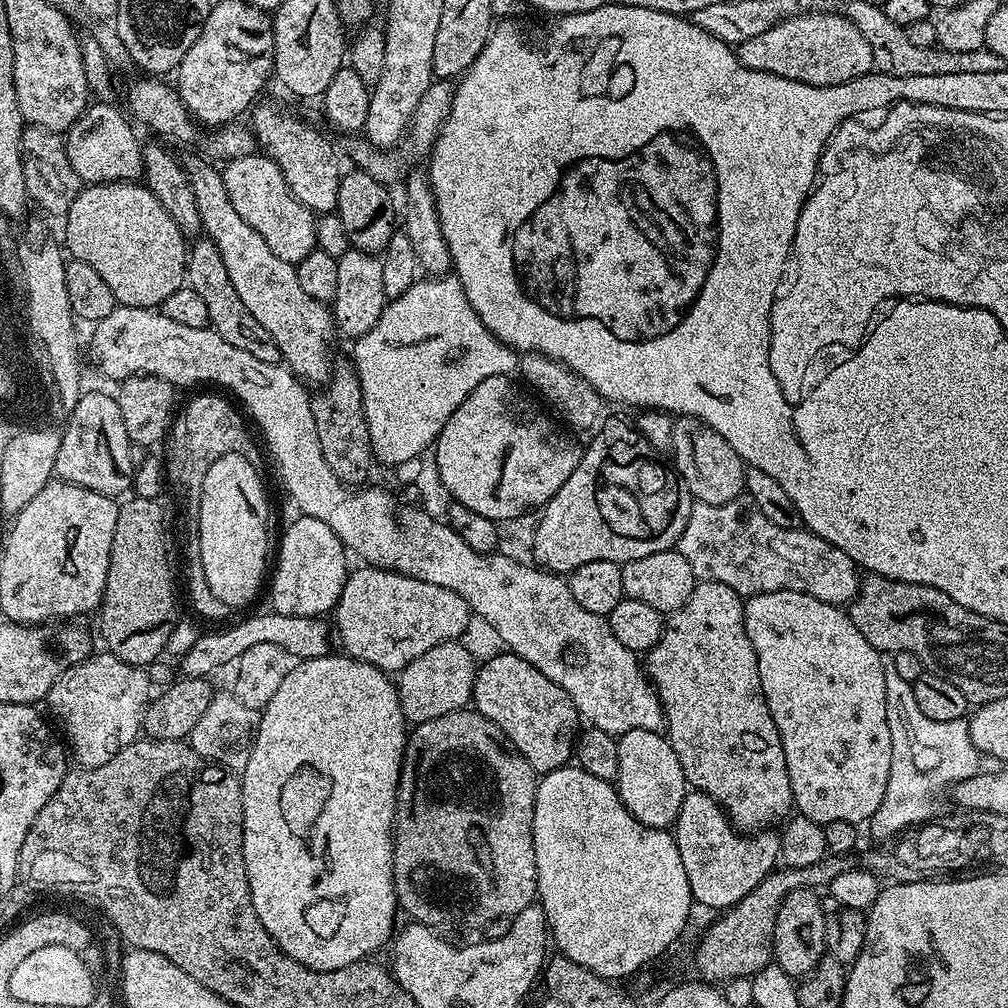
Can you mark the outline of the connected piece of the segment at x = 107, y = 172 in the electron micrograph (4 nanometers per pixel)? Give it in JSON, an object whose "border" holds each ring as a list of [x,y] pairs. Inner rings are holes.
{"border":[[[89,103],[66,133],[64,149],[68,161],[85,185],[113,184],[119,180],[136,182],[143,177],[142,140],[132,129],[133,121],[118,109],[116,104]]]}

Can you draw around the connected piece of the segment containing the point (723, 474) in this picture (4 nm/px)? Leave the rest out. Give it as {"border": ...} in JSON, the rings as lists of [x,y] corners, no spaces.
{"border":[[[676,416],[673,426],[671,455],[676,455],[675,471],[679,472],[684,485],[690,490],[693,501],[710,506],[722,506],[731,500],[741,499],[746,465],[734,446],[718,434],[709,424],[701,424],[693,416]]]}

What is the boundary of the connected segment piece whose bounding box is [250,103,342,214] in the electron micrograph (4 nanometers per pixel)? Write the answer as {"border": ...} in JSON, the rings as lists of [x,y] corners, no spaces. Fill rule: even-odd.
{"border":[[[262,104],[253,107],[250,112],[250,127],[256,134],[257,145],[269,160],[274,161],[278,170],[282,170],[282,178],[286,178],[286,186],[290,186],[298,202],[302,202],[313,214],[335,212],[342,167],[331,142],[306,121]]]}

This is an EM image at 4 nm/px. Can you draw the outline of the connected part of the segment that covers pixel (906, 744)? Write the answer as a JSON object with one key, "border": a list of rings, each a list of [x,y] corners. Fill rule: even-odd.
{"border":[[[885,663],[886,674],[886,722],[890,722],[890,778],[886,782],[886,794],[882,798],[882,806],[874,810],[874,814],[866,821],[866,829],[873,836],[873,841],[883,842],[903,832],[906,828],[922,824],[937,815],[936,796],[939,792],[947,793],[958,782],[981,771],[982,754],[974,746],[970,738],[967,719],[950,722],[934,722],[934,718],[926,718],[922,710],[918,710],[918,702],[914,699],[914,690],[910,682],[905,682],[894,670],[892,663]]]}

